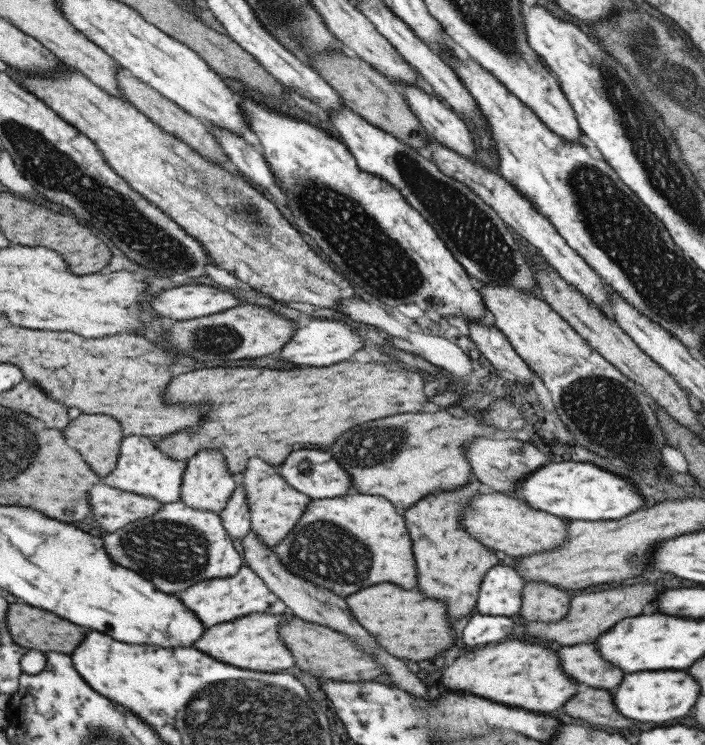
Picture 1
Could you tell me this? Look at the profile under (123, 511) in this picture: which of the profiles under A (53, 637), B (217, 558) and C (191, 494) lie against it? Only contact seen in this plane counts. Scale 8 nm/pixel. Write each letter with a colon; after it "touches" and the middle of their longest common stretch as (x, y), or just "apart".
A: apart
B: touches (133, 520)
C: apart

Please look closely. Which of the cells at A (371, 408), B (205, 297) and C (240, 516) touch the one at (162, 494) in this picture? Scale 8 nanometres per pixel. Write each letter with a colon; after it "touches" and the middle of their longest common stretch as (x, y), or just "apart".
A: touches (165, 453)
B: apart
C: apart

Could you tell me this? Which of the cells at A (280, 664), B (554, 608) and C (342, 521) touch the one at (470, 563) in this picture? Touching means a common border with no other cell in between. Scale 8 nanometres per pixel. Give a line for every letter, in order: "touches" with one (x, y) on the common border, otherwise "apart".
A: apart
B: apart
C: touches (411, 548)

